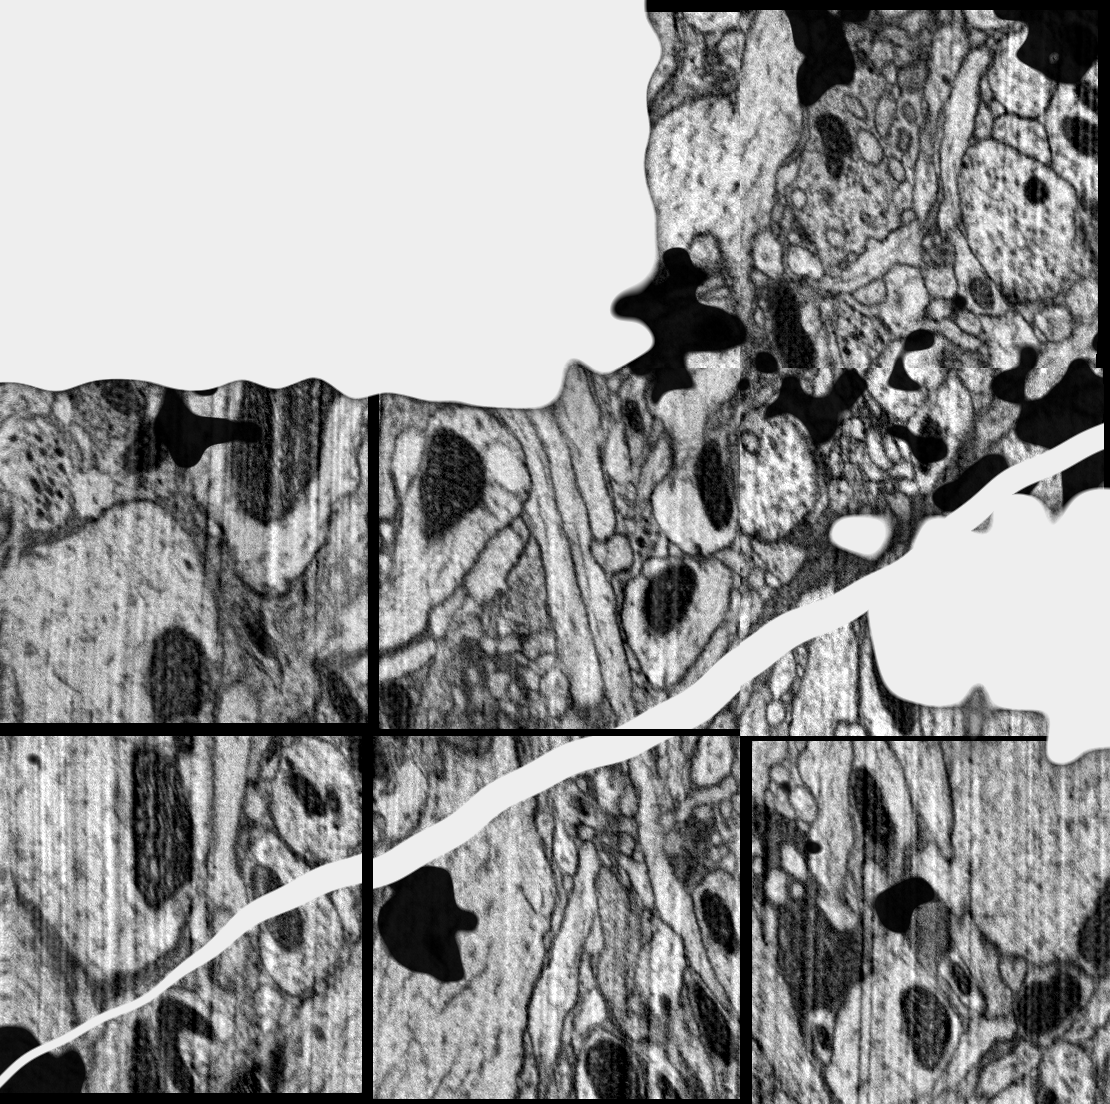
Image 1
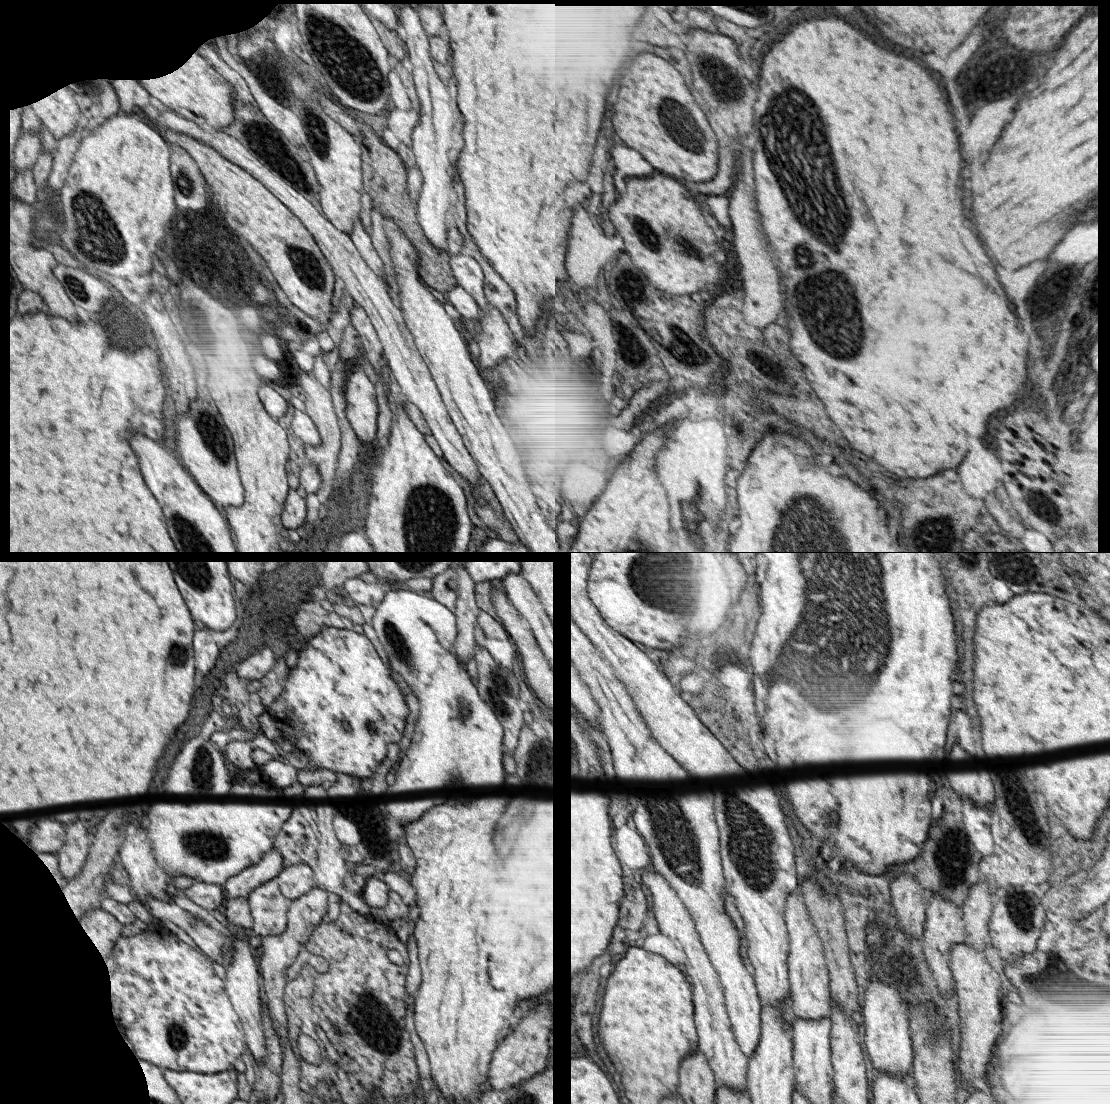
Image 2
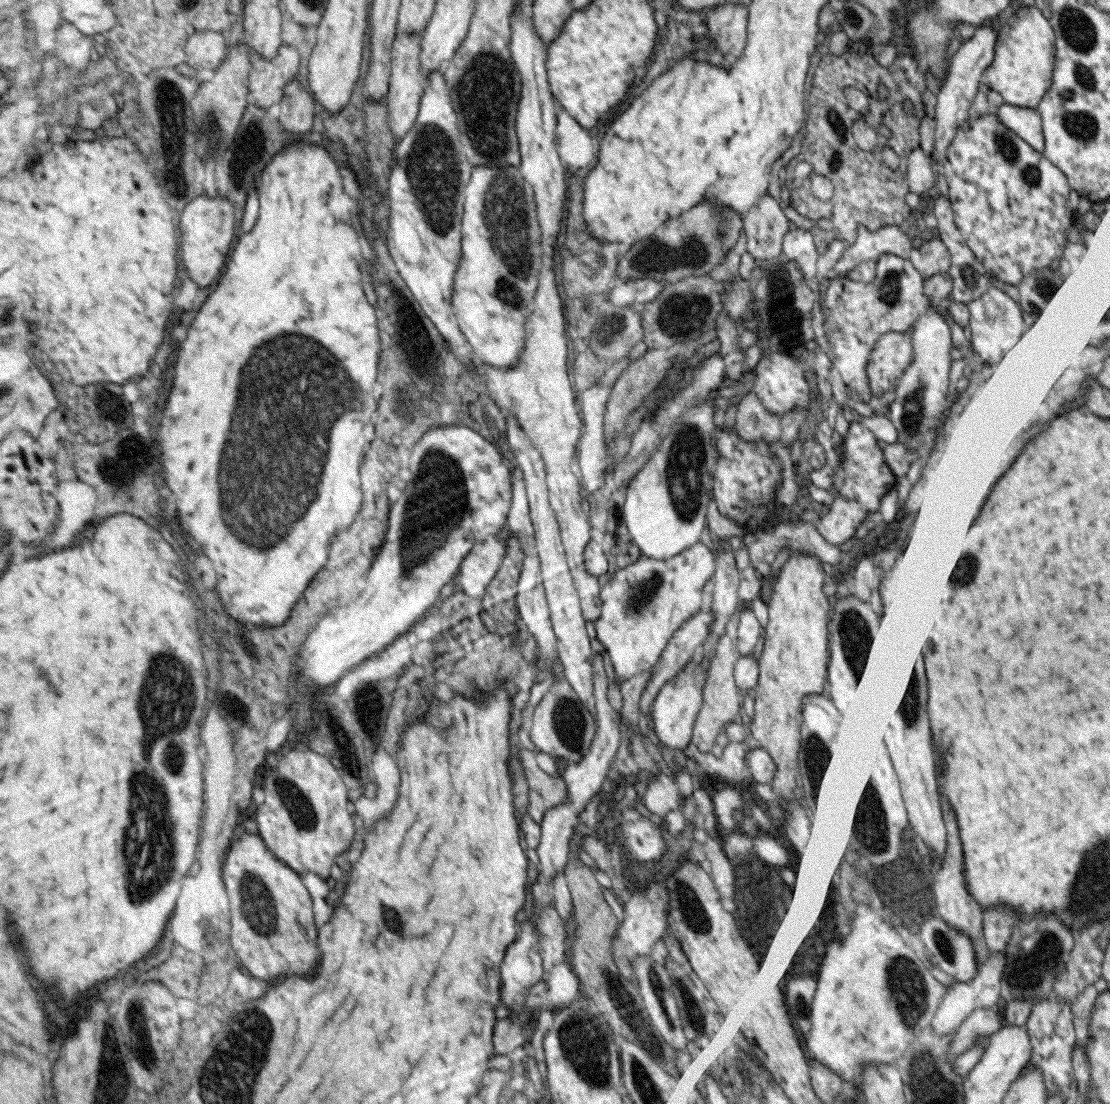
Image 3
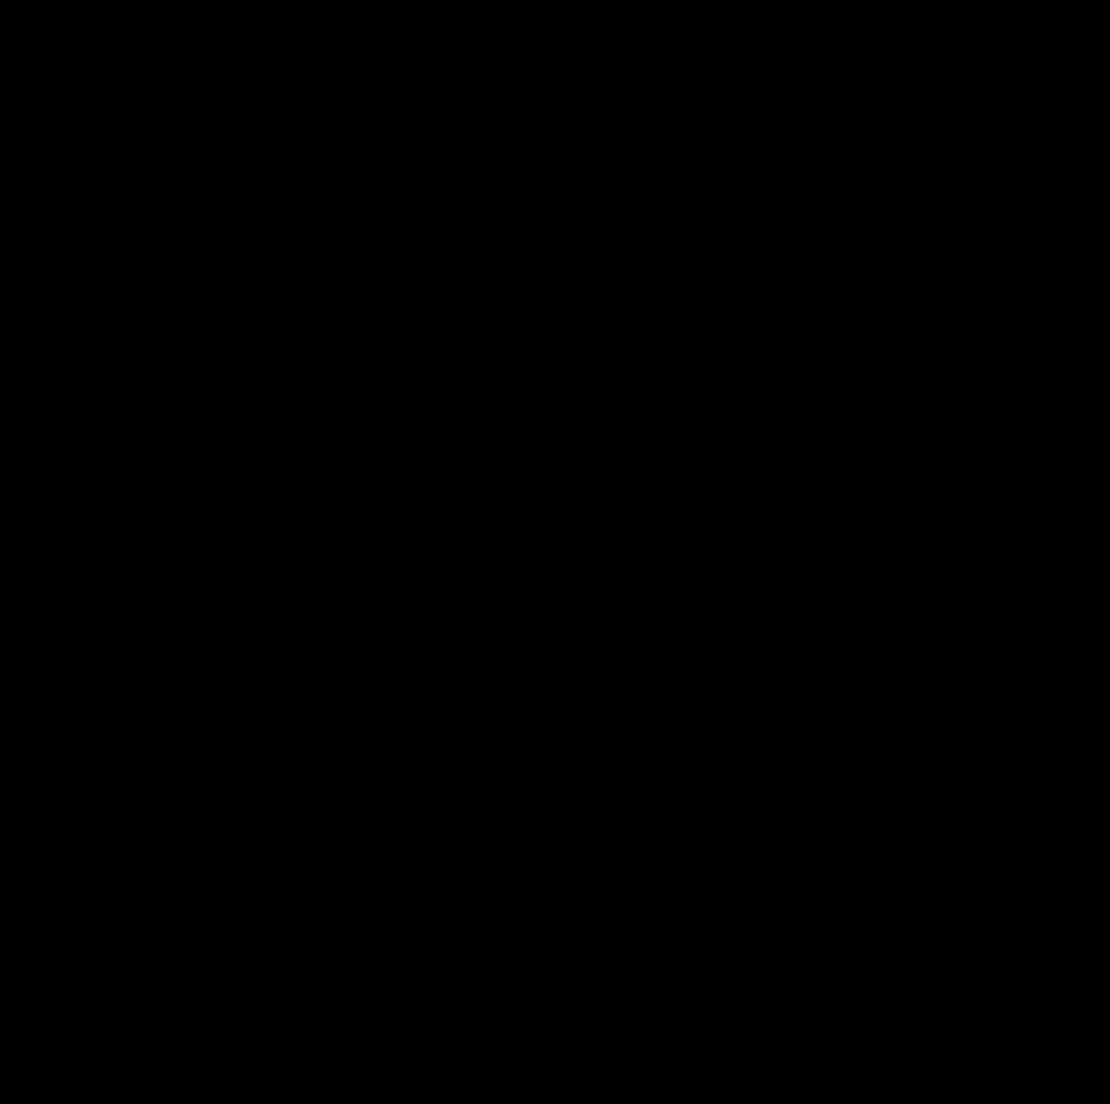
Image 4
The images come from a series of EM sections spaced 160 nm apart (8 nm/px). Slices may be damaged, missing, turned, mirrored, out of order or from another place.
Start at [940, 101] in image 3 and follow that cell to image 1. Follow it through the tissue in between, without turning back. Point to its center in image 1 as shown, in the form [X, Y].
[959, 112]

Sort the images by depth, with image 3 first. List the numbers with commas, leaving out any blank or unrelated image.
3, 1, 2

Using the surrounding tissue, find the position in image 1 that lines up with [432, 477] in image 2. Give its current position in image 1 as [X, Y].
[654, 654]

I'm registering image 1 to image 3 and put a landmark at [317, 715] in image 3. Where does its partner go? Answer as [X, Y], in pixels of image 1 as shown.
[321, 695]

